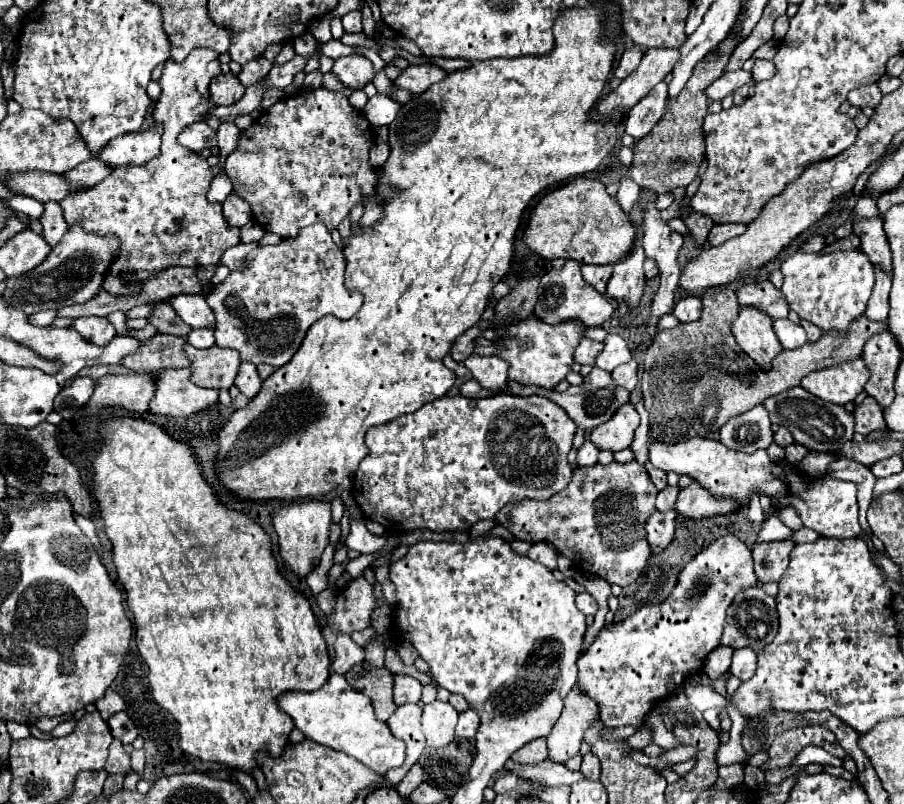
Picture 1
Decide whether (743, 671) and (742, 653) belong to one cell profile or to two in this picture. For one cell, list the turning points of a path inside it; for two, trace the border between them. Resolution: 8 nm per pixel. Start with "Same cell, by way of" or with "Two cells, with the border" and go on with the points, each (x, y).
Same cell, by way of (748, 662)

